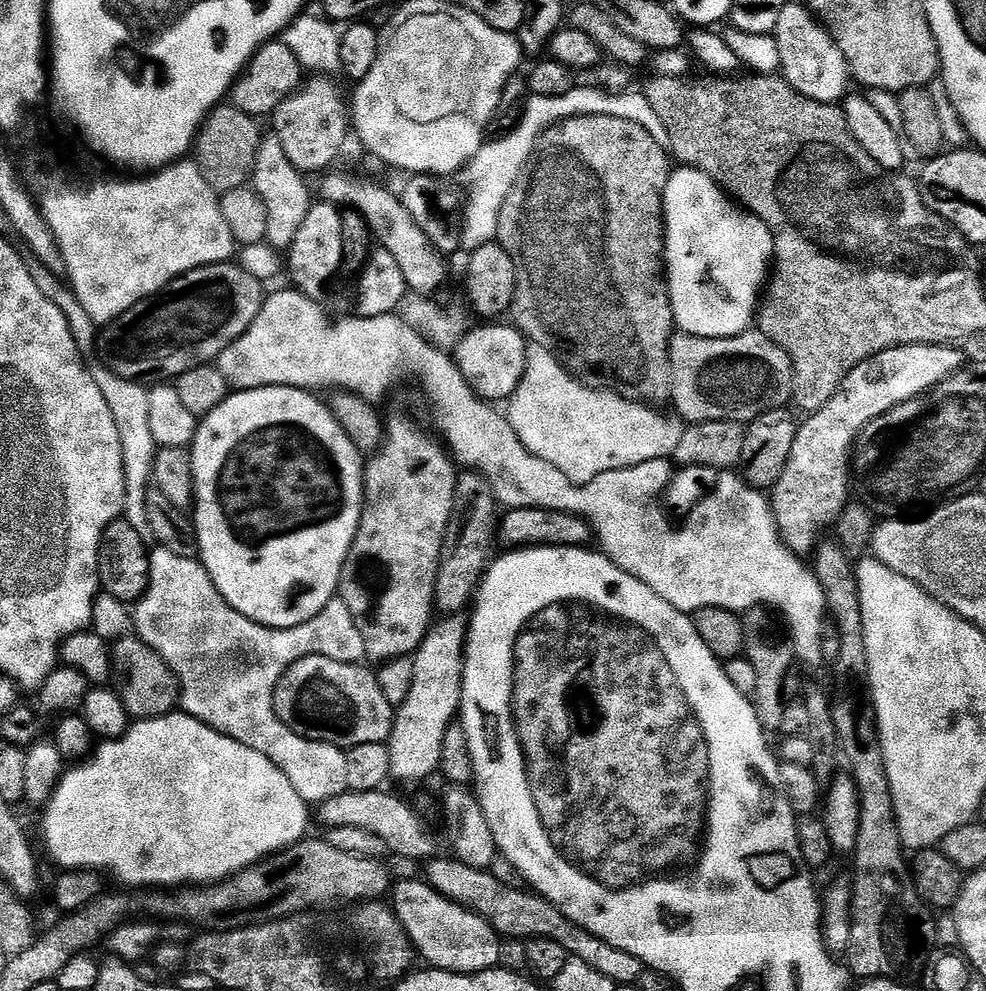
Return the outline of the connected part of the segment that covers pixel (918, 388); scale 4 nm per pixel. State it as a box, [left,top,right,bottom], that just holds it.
[770,344,965,558]

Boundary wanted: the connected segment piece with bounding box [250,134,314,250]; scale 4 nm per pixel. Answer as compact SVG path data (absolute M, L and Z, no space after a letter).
M268 134L265 140L263 137L259 141L256 149L256 164L252 168L250 177L250 187L266 206L268 219L266 240L276 250L291 249L302 222L306 222L306 214L313 206L314 197L304 180L307 180L305 173L299 172L294 162L286 158L286 150L282 150L282 142L278 142L274 134Z

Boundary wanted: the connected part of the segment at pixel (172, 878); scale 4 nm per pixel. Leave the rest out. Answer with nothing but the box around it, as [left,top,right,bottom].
[40,710,309,890]

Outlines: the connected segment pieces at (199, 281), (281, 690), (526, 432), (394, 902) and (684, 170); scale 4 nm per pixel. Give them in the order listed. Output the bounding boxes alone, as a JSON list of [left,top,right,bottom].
[[95,262,266,386],[274,656,394,749],[506,343,682,486],[390,881,502,975],[664,166,774,340]]

